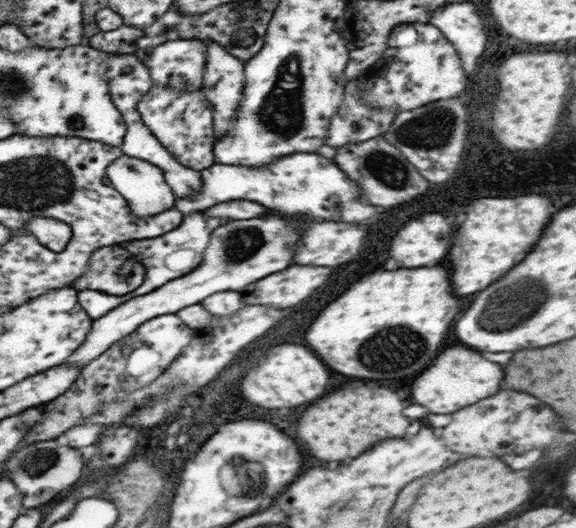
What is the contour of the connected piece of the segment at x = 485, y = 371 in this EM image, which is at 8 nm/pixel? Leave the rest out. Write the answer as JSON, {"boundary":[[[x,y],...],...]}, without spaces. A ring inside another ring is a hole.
{"boundary":[[[452,346],[438,354],[428,370],[424,370],[412,384],[412,398],[416,404],[426,406],[432,414],[450,414],[464,406],[470,406],[482,398],[496,394],[502,386],[504,372],[500,364],[494,364],[466,346]]]}

